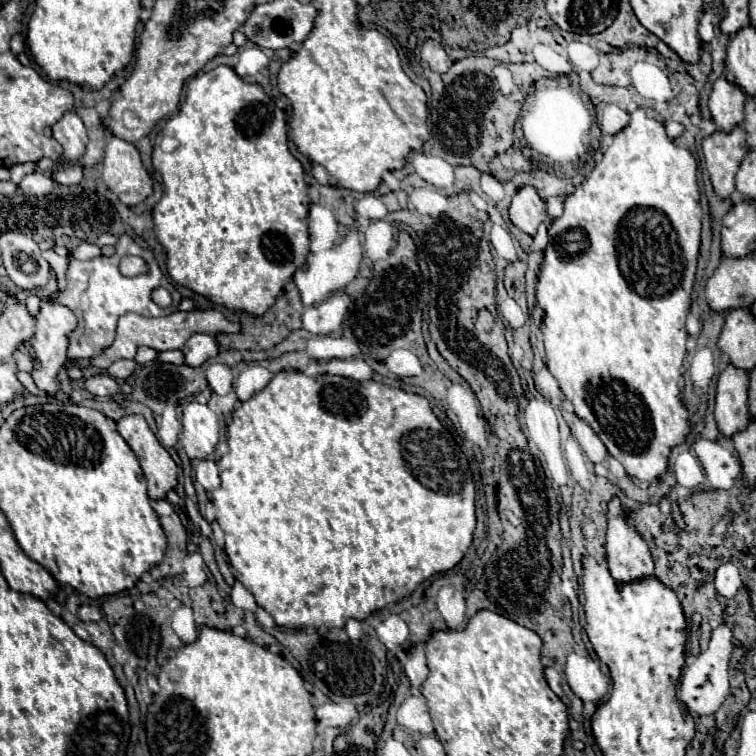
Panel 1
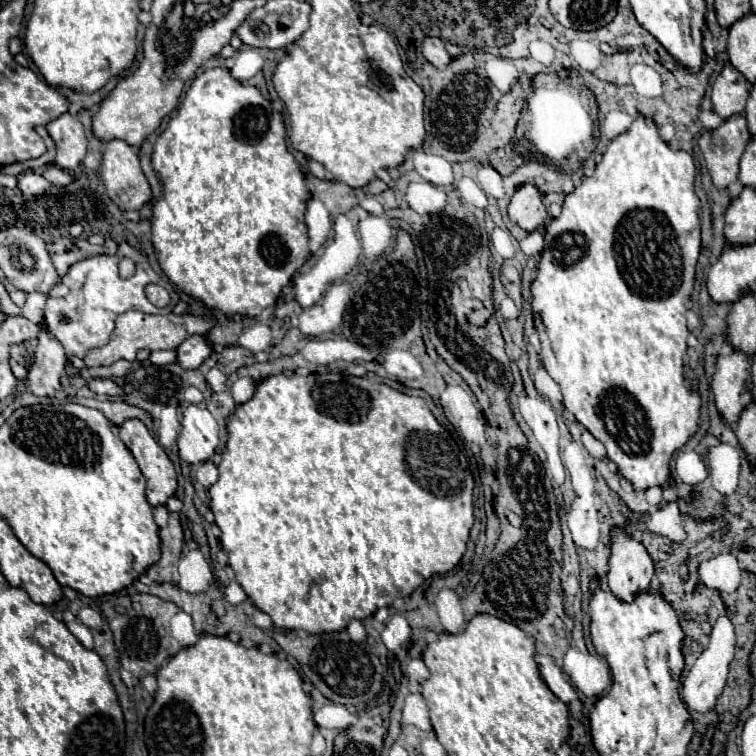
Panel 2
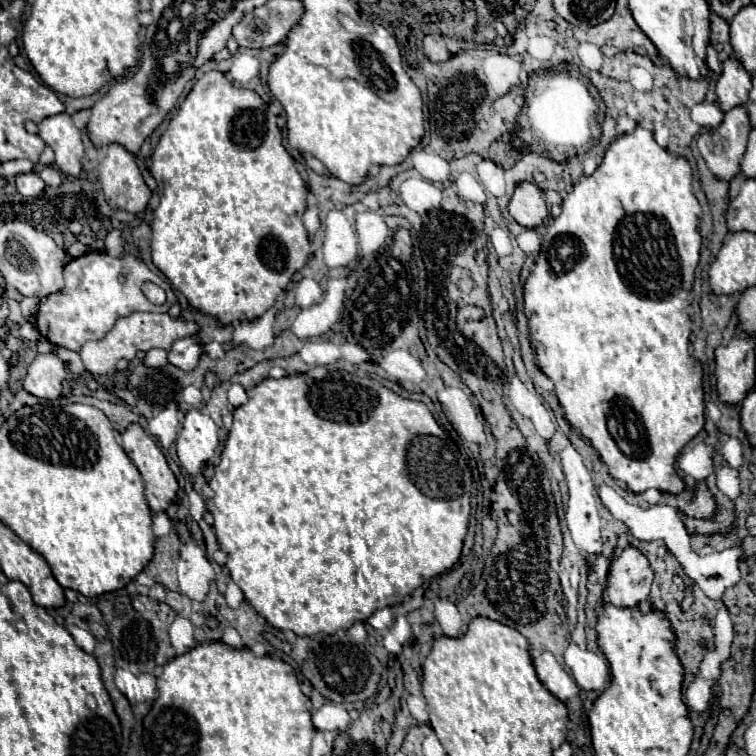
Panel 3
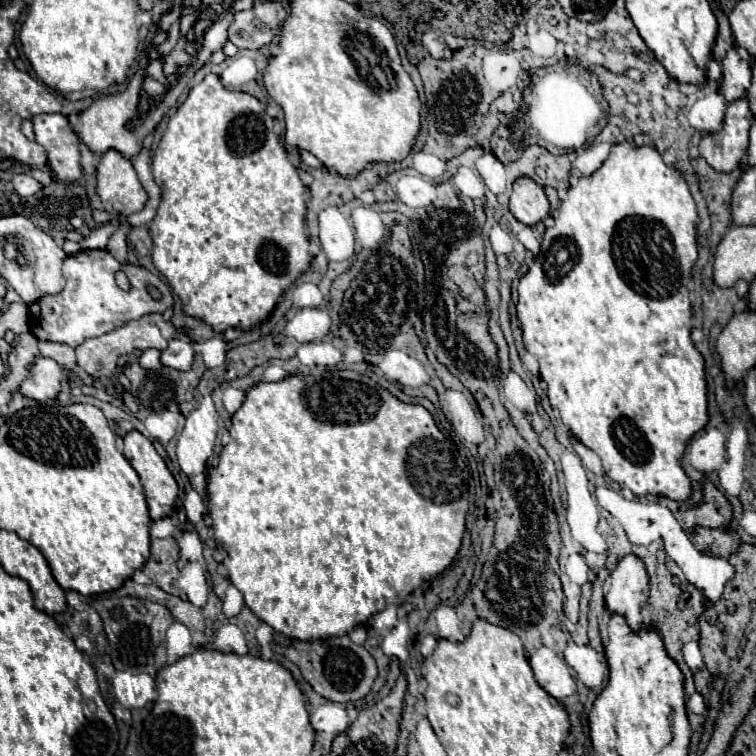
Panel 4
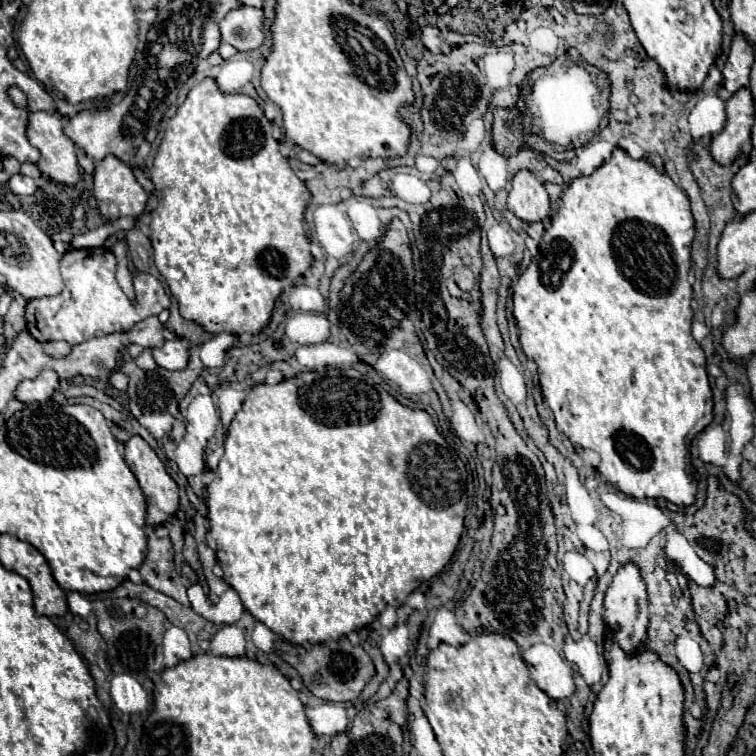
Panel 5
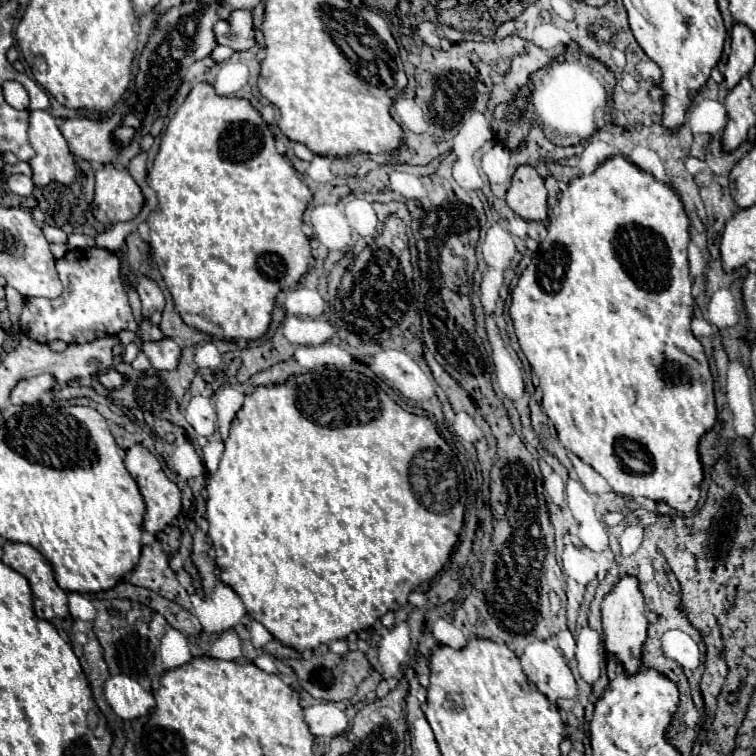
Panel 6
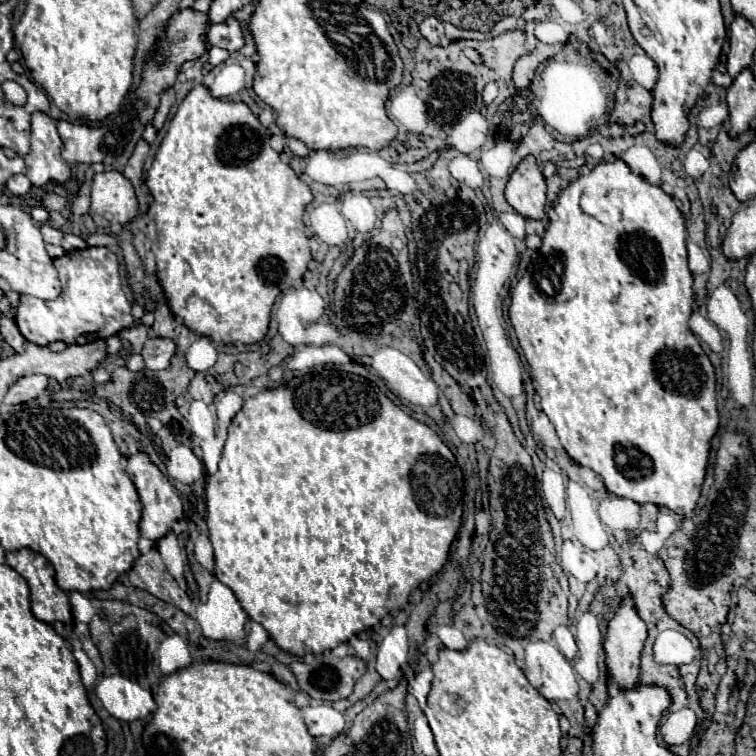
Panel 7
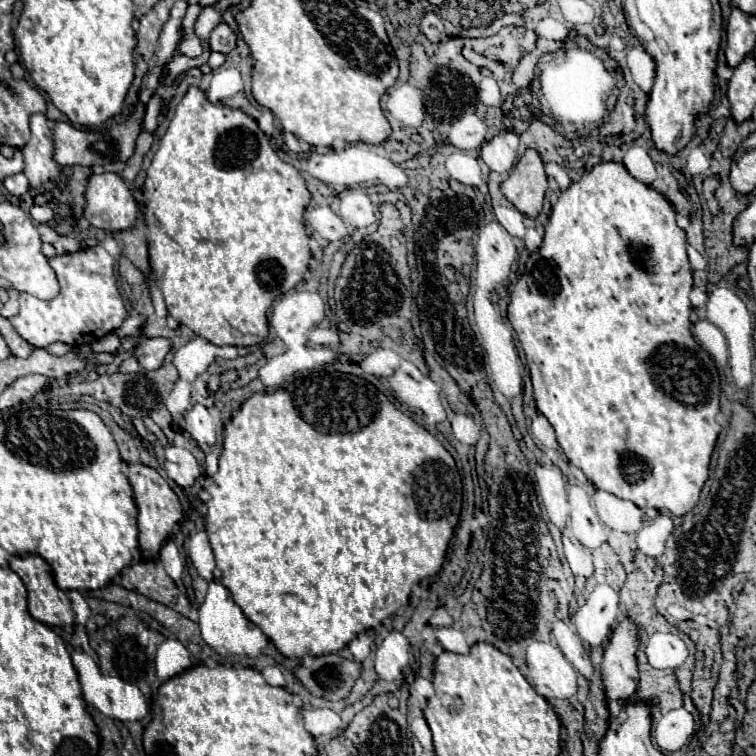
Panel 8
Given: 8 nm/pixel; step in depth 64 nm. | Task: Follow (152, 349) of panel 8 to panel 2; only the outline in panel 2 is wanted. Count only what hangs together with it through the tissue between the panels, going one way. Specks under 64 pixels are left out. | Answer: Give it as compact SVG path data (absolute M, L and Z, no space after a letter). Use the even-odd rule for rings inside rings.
M190 336L176 348L176 364L182 368L198 368L212 354L210 344L204 336Z

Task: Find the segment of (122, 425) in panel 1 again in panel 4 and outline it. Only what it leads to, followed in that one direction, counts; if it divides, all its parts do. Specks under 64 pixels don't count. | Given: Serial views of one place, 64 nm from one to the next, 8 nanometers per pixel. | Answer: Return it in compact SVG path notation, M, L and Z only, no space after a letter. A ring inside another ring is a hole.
M134 430L124 436L124 456L140 476L150 518L160 520L168 516L176 508L178 484L152 442Z

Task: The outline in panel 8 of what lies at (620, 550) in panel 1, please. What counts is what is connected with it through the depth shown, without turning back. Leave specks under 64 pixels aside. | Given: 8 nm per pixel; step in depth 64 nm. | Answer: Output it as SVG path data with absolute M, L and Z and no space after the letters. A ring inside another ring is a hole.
M624 620L616 626L610 644L604 650L602 660L602 682L608 702L628 702L638 688L638 668L636 652L638 638L636 626L630 620Z

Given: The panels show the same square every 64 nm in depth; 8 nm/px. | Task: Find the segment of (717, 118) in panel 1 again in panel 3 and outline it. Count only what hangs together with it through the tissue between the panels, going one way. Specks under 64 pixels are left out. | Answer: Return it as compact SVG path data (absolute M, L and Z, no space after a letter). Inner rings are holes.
M730 56L724 62L724 70L716 82L716 98L720 108L726 112L738 104L748 100L748 92L752 88L752 76L744 70L742 62Z

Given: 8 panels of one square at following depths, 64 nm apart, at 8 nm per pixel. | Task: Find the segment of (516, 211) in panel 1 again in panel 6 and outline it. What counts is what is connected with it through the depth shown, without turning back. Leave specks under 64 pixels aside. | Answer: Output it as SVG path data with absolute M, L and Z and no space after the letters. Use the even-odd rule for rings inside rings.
M522 164L516 168L506 192L506 202L526 220L546 220L546 186L534 166Z

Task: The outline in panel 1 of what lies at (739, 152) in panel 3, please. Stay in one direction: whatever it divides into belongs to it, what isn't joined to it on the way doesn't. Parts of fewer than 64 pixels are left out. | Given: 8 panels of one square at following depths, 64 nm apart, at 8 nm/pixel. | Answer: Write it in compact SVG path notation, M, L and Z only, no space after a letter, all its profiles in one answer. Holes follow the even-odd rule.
M742 124L734 126L730 134L716 130L712 136L704 138L702 152L714 192L720 198L728 198L734 190L734 176L738 172L738 166L748 152L746 130L742 128Z

